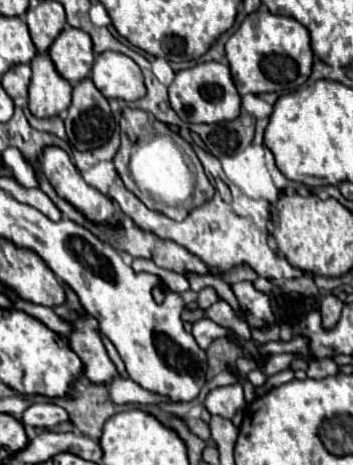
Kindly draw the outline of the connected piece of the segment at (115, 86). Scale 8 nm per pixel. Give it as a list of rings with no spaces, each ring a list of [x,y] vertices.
[[[102,52],[92,66],[92,80],[106,98],[132,102],[146,94],[138,64],[120,52]]]

